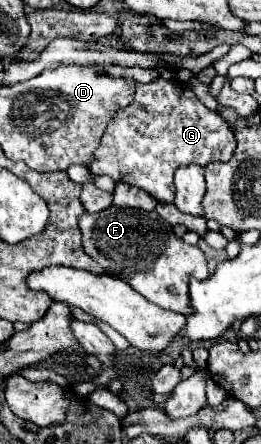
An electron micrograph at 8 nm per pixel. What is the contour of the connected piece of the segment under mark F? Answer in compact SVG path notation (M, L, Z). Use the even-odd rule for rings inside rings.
M111 204L107 210L101 210L101 212L85 212L79 218L79 228L83 234L83 250L99 266L103 266L103 270L107 274L127 280L129 286L135 288L139 294L143 294L147 300L151 300L157 306L163 306L167 310L185 314L185 306L189 306L189 296L187 296L189 294L189 276L193 274L199 280L205 280L209 276L203 252L197 246L185 244L181 238L177 238L173 234L173 228L155 210L141 212L137 208L119 208L119 206Z

